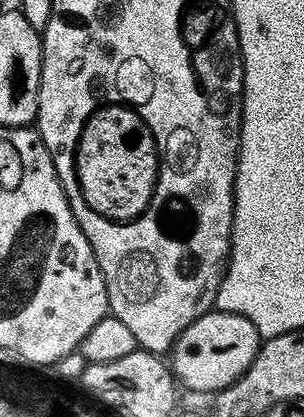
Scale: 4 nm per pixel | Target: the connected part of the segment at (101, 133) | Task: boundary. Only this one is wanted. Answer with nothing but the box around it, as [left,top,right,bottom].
[71,99,155,219]

